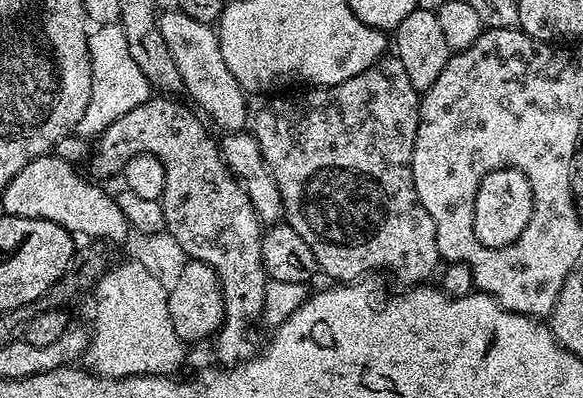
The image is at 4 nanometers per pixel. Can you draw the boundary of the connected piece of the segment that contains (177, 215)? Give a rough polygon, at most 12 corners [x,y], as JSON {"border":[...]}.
{"border":[[150,97],[111,121],[96,178],[163,161],[165,231],[212,267],[222,364],[255,351],[263,224],[202,116]]}

